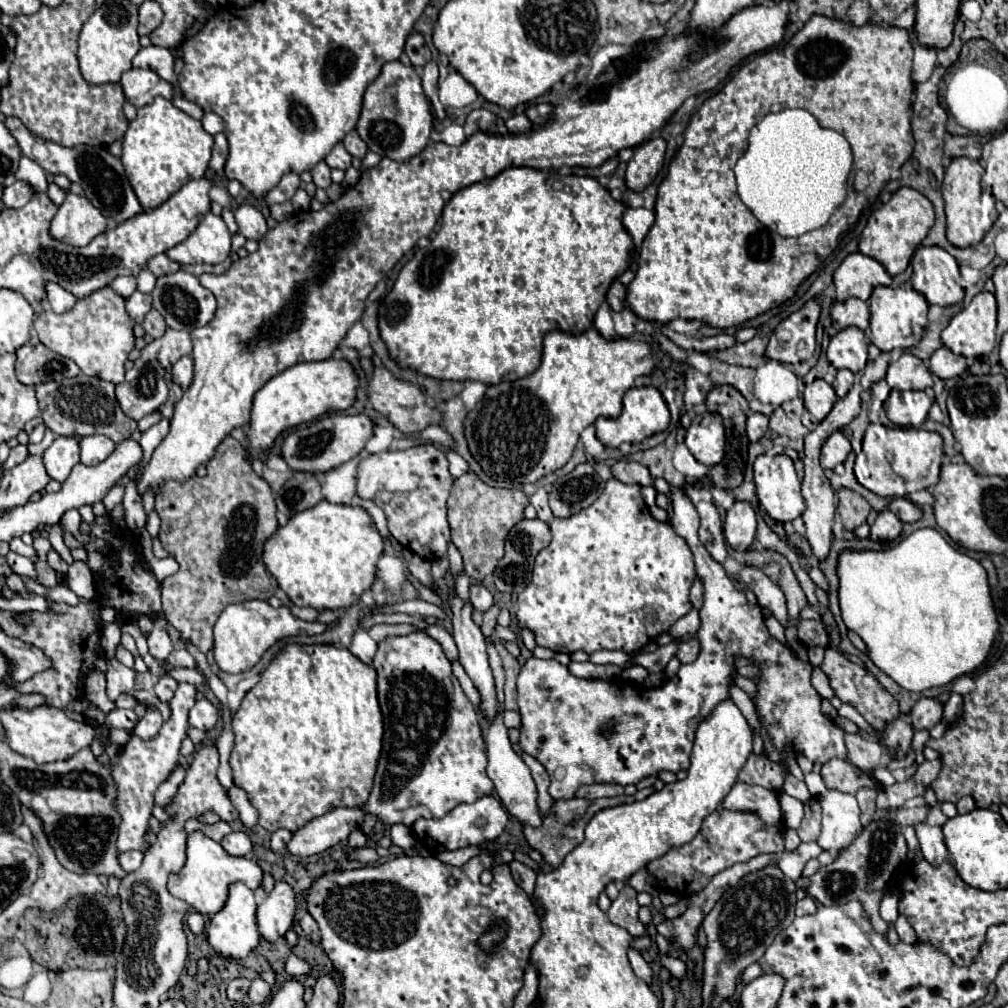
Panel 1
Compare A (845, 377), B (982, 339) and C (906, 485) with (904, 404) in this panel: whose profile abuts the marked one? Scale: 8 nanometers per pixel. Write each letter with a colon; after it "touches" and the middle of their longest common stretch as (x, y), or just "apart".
A: apart
B: apart
C: touches (909, 426)

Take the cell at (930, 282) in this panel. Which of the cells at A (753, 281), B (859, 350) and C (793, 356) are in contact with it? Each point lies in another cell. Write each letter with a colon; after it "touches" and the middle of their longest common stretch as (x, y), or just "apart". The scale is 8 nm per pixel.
A: apart
B: apart
C: apart

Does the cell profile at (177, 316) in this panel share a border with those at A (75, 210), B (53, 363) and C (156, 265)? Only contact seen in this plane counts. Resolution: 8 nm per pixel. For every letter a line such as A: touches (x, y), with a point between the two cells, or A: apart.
A: apart
B: apart
C: touches (167, 273)

